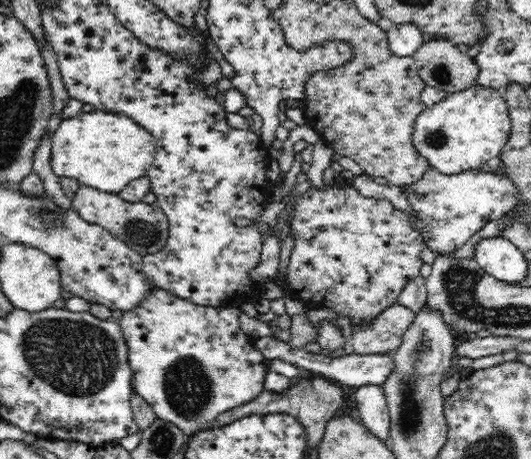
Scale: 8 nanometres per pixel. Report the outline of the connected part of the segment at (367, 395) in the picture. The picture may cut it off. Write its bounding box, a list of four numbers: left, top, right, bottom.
[355,384,390,443]

